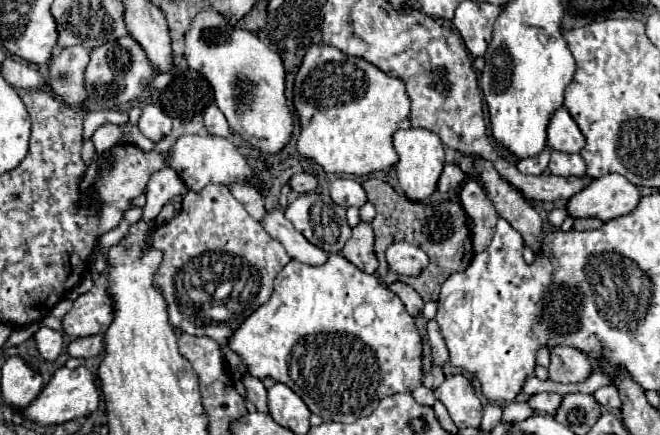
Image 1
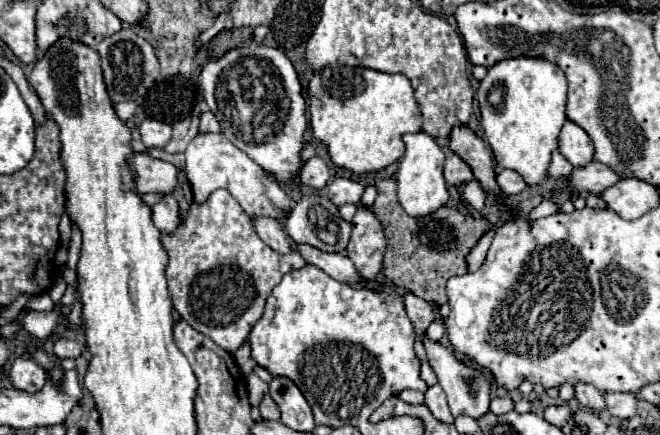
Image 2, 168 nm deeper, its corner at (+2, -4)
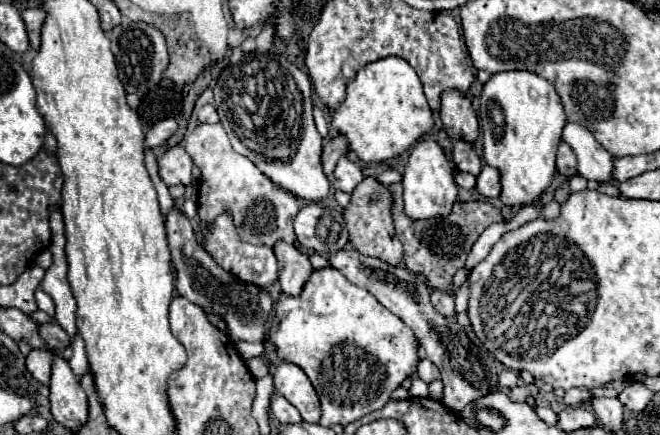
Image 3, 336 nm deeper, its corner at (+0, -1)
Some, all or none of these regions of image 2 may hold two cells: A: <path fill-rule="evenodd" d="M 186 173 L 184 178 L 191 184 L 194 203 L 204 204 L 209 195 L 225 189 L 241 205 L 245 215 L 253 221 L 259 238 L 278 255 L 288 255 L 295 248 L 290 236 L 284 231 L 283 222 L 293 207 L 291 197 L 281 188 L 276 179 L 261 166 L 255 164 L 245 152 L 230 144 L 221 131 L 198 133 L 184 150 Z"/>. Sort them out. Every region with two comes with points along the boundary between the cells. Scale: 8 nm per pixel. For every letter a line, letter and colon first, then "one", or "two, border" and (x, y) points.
A: two, border (253, 221), (258, 216), (268, 216), (282, 222)

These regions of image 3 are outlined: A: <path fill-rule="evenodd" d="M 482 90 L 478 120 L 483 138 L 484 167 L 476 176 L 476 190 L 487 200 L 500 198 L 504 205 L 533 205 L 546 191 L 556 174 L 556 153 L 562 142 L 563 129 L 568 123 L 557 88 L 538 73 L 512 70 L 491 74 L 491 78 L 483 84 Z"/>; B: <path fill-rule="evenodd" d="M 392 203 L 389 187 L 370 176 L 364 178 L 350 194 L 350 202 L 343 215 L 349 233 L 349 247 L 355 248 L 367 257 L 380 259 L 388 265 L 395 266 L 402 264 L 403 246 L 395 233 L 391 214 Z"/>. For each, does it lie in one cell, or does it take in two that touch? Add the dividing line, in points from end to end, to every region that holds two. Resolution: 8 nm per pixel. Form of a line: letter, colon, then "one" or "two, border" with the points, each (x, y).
A: two, border (484, 164), (490, 164), (499, 172), (500, 197)
B: one

